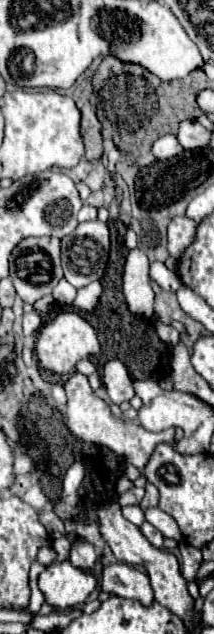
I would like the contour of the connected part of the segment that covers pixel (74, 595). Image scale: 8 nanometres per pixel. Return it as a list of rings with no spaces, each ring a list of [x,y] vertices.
[[[69,560],[47,566],[39,576],[39,588],[43,590],[47,604],[53,604],[59,610],[81,606],[97,584],[95,572],[81,570]]]

